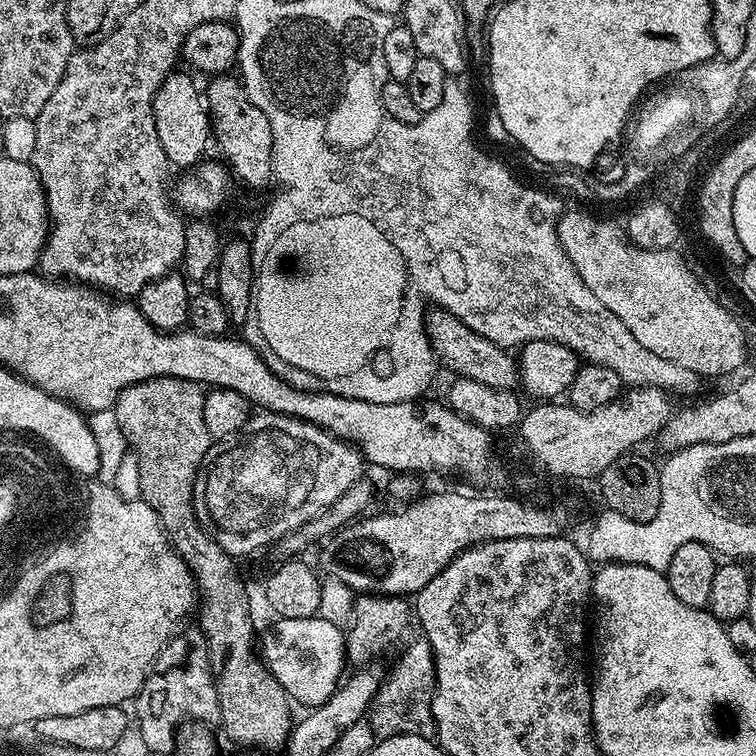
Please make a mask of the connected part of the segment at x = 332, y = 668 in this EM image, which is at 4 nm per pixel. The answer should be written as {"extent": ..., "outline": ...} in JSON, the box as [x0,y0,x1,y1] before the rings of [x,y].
{"extent":[262,614,346,706],"outline":[[[319,614],[310,618],[277,619],[275,623],[276,625],[265,634],[264,640],[262,636],[262,659],[268,665],[270,674],[274,674],[274,678],[278,678],[278,682],[295,703],[297,700],[300,704],[308,704],[304,706],[325,704],[335,694],[345,675],[346,636],[341,625],[326,622]]]}

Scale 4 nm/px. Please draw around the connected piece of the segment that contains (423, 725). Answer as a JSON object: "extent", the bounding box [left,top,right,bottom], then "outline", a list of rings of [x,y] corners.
{"extent":[366,638,436,740],"outline":[[[423,638],[412,640],[400,652],[396,665],[380,681],[380,689],[372,699],[366,713],[374,734],[380,740],[392,736],[436,735],[436,723],[432,713],[432,695],[436,693],[436,663],[430,642]]]}

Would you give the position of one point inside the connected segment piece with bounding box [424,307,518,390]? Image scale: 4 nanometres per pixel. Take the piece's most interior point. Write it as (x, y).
(473, 357)

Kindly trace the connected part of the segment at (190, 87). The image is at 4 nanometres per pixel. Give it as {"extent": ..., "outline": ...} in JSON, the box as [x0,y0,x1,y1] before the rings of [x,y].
{"extent":[153,71,213,170],"outline":[[[173,71],[165,78],[161,88],[154,94],[153,116],[158,130],[158,139],[169,165],[188,170],[205,159],[208,140],[213,139],[212,121],[209,117],[202,92],[196,89],[193,77],[187,71]]]}

